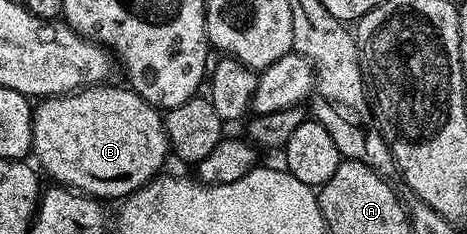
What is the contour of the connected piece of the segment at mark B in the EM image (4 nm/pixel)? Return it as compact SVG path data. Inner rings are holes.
M99 84L73 94L60 94L57 98L41 99L34 106L32 120L33 157L38 157L37 165L55 183L73 188L89 197L99 200L118 198L125 200L139 188L159 177L162 165L170 154L170 141L162 123L163 115L155 107L149 106L135 92L122 86Z

